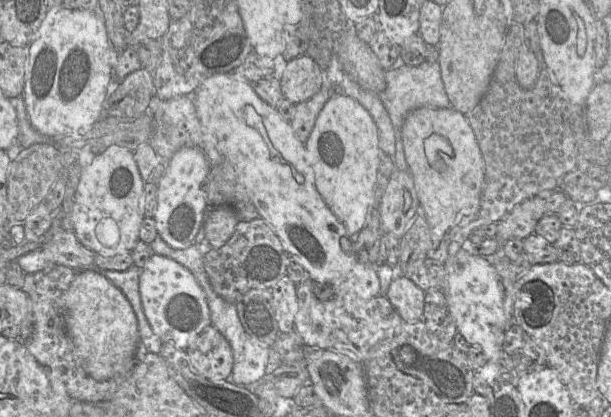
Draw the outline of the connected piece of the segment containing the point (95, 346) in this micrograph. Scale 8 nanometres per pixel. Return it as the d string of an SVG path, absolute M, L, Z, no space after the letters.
M97 269L78 271L69 289L62 295L64 326L72 343L74 355L93 379L98 381L125 378L136 364L139 332L136 315L126 296Z

